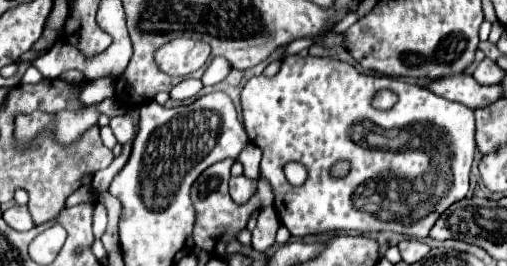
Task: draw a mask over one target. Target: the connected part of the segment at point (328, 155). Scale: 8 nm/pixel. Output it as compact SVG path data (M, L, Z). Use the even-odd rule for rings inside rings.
M293 55L293 57L287 57L283 59L281 63L281 71L275 75L275 77L253 77L247 81L247 85L243 87L241 91L241 107L243 107L243 119L245 119L245 129L247 129L247 135L251 139L251 143L255 143L261 151L263 151L263 159L261 159L261 169L259 169L259 177L261 179L267 179L271 189L273 189L273 195L275 195L275 211L281 219L281 223L291 231L291 235L315 235L315 233L321 233L321 231L359 231L359 233L369 233L369 231L395 231L395 233L401 233L401 235L407 235L407 237L417 237L417 239L423 239L429 235L431 227L435 225L435 221L439 219L439 215L443 215L443 211L447 211L447 207L451 207L455 201L463 199L469 191L469 173L471 173L471 163L473 163L473 155L475 155L475 113L461 105L461 103L455 103L455 101L449 101L449 99L443 99L439 95L435 95L433 91L429 91L427 87L421 87L421 85L411 85L411 83L405 83L405 81L399 81L399 79L393 79L393 77L379 77L379 75L363 75L359 73L353 65L349 63L343 63L343 61L337 61L333 57L299 57L299 55ZM383 89L389 89L397 95L397 103L391 107L391 109L375 109L371 105L373 101L373 95L383 91ZM387 131L401 131L401 143L397 145L395 149L395 143L393 143L393 135L389 139L389 145L383 145L383 139ZM349 155L349 163L351 163L351 169L349 169L349 175L345 177L335 177L331 173L333 165L347 159ZM431 159L449 159L449 167L447 167L447 161L445 165L433 165ZM289 161L297 161L301 165L305 165L307 169L307 181L301 185L301 187L295 187L287 181L285 173L283 173L283 167L289 163Z

